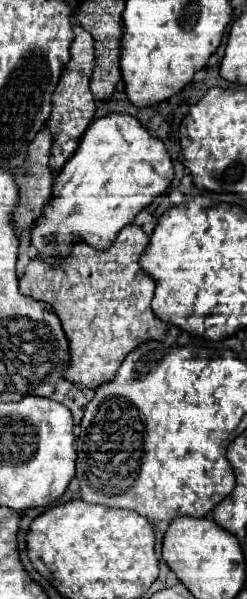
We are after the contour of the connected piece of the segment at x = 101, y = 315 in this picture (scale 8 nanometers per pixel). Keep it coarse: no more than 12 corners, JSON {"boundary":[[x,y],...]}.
{"boundary":[[136,223],[110,249],[34,257],[20,293],[54,307],[66,379],[96,389],[148,339],[176,343],[150,307]]}

